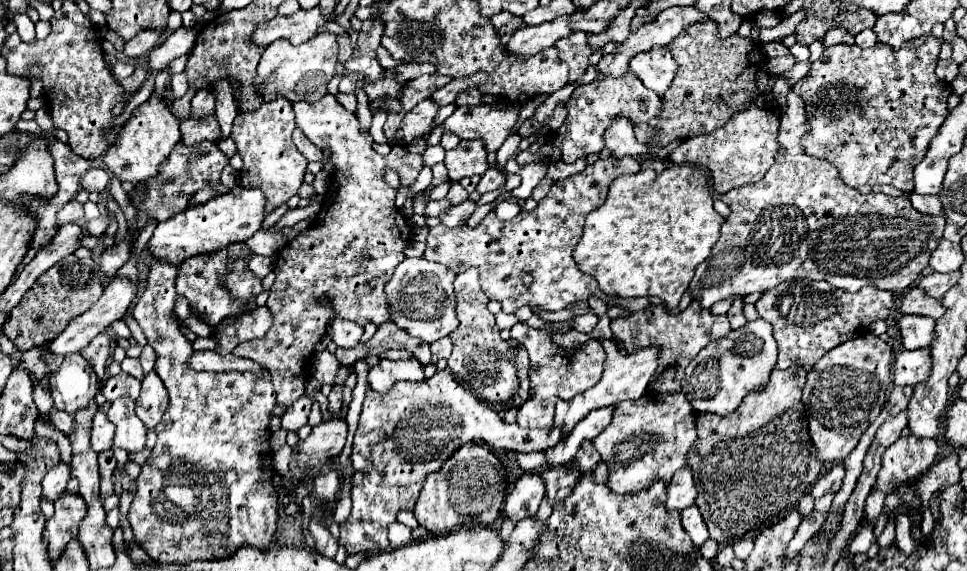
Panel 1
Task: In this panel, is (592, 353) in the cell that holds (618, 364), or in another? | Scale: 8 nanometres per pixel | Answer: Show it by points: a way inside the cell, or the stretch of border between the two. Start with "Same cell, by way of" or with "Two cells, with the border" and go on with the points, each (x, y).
Two cells, with the border (553, 423), (555, 406), (559, 400), (573, 399), (578, 393), (591, 389), (602, 378), (607, 355), (600, 340)

